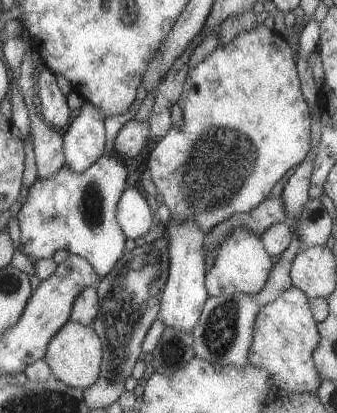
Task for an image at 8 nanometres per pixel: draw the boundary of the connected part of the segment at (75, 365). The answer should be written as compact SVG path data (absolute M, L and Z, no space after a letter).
M69 320L52 337L48 349L43 355L43 360L50 368L54 381L62 383L67 388L86 389L97 381L101 371L101 339L98 339L91 325L83 326L81 323Z

